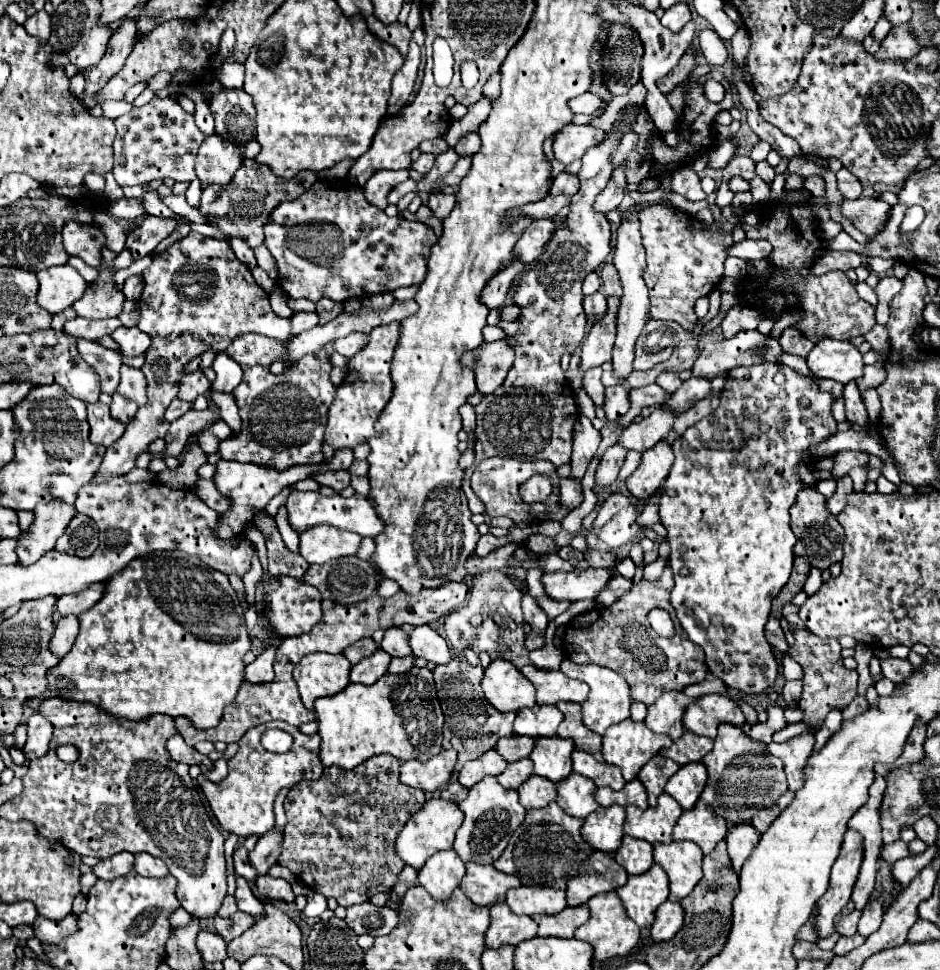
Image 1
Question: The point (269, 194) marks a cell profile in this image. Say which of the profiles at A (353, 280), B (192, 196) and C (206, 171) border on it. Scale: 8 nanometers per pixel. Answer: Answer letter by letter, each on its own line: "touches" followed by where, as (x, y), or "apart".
A: touches (280, 203)
B: touches (200, 198)
C: touches (226, 183)

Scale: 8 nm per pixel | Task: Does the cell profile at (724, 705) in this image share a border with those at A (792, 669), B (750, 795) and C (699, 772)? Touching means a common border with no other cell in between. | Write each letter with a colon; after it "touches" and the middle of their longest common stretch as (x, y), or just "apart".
A: apart
B: touches (724, 723)
C: apart

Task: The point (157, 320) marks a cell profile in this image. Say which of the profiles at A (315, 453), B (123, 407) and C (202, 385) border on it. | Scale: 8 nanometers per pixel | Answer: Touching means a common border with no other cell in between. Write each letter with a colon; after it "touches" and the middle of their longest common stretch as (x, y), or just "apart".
A: touches (265, 335)
B: touches (133, 416)
C: touches (179, 385)

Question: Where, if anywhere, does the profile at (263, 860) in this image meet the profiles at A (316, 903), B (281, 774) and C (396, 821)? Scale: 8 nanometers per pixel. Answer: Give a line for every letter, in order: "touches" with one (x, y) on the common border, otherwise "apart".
A: apart
B: touches (266, 831)
C: touches (281, 847)

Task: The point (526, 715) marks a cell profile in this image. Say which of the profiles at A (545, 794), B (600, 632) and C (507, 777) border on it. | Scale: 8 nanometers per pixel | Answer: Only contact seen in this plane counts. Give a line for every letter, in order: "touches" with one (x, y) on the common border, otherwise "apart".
A: apart
B: apart
C: apart

